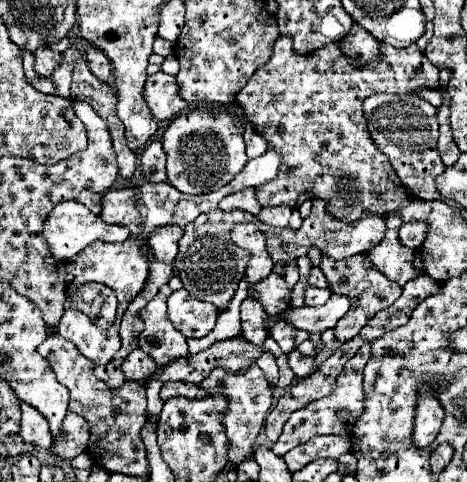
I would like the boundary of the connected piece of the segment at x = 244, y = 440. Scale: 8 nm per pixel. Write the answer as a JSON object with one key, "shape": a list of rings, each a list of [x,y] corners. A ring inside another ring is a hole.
{"shape":[[[252,364],[244,374],[232,374],[222,368],[216,368],[200,386],[206,390],[206,394],[220,392],[230,398],[230,408],[224,414],[224,426],[226,426],[226,436],[230,440],[230,462],[238,466],[242,460],[252,456],[254,440],[264,426],[266,412],[272,406],[272,388],[266,382],[264,372],[256,364]]]}

